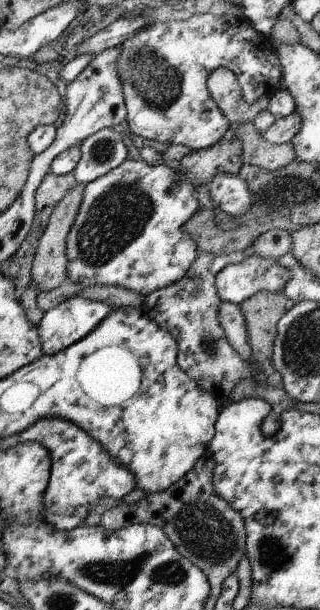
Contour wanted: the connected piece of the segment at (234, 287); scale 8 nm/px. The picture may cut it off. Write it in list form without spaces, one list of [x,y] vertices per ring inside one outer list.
[[[250,250],[246,260],[219,272],[216,287],[223,302],[241,304],[262,291],[283,292],[289,278],[277,259],[262,258]]]

